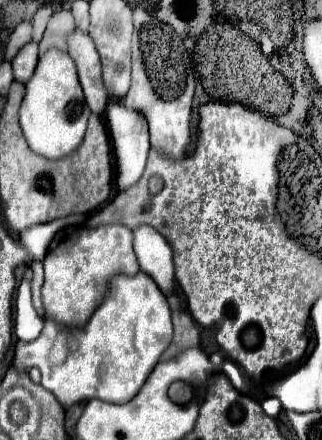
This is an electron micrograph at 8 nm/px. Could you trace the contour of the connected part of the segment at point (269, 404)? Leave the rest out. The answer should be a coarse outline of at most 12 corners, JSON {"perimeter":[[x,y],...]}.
{"perimeter":[[268,397],[262,409],[270,417],[278,417],[282,405],[278,399]]}

